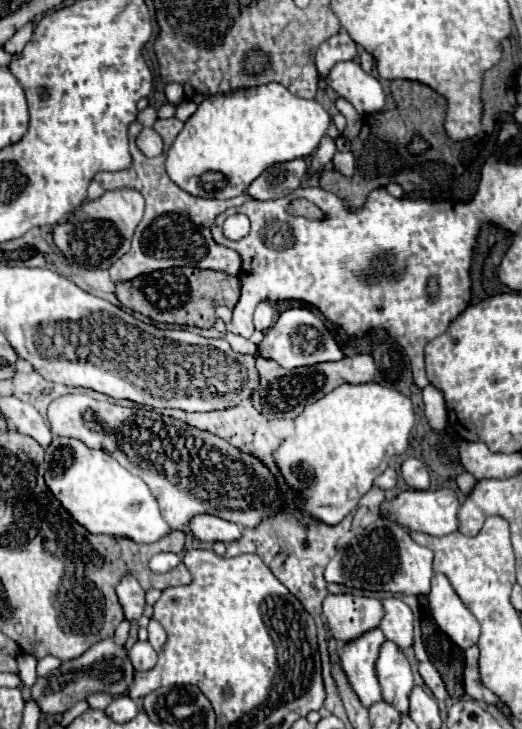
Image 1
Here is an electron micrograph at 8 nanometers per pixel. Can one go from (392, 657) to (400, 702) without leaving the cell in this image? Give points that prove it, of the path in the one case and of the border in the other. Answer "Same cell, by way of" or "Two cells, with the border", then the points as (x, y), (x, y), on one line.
Same cell, by way of (392, 668), (402, 685)

